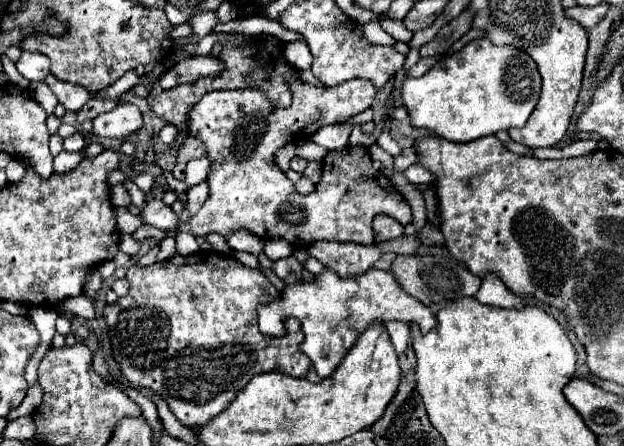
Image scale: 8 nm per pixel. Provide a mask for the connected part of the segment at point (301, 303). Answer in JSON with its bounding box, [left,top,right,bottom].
[259,269,437,379]

